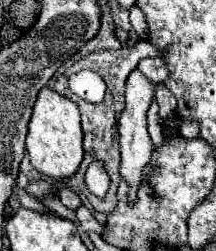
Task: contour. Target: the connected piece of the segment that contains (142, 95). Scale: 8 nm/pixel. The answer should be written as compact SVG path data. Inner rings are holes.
M134 69L128 75L124 97L126 97L126 107L124 107L124 111L120 115L120 121L118 121L120 153L122 153L120 175L130 185L128 198L136 199L138 187L140 186L140 169L150 161L150 155L152 155L152 141L150 141L150 135L146 131L146 111L150 109L150 103L154 99L154 85L148 81L148 77L144 77L144 73L140 73L140 69Z

